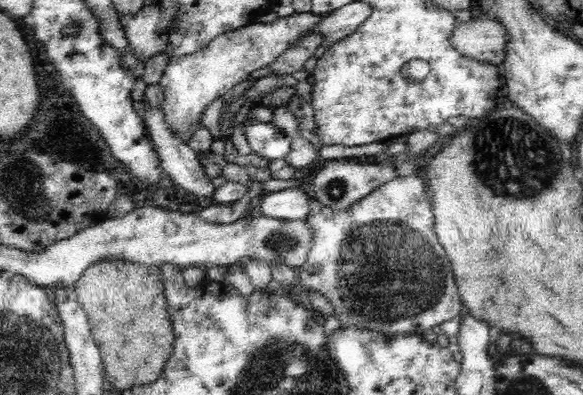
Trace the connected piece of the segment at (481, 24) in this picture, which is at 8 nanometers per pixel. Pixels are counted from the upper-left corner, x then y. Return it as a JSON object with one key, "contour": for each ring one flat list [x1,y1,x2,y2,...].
{"contour":[[490,17,461,22,448,37,452,49,464,57,499,66,504,59,504,27]]}

